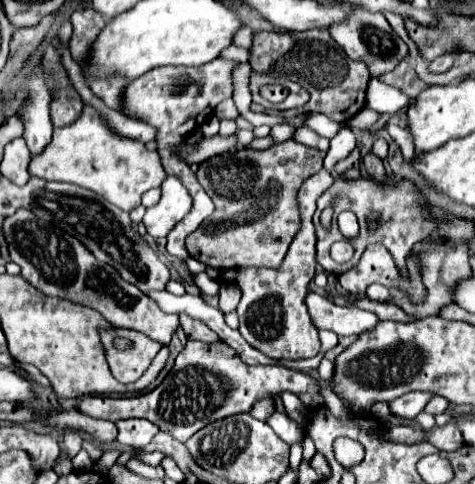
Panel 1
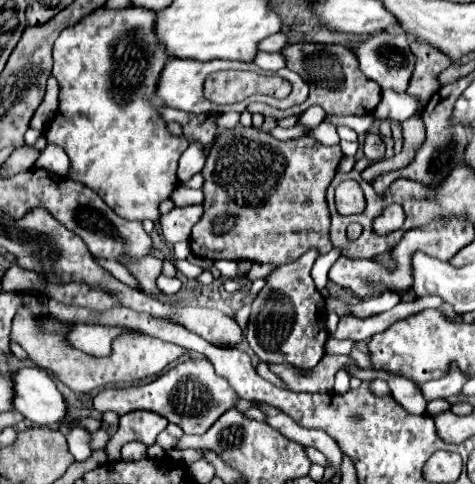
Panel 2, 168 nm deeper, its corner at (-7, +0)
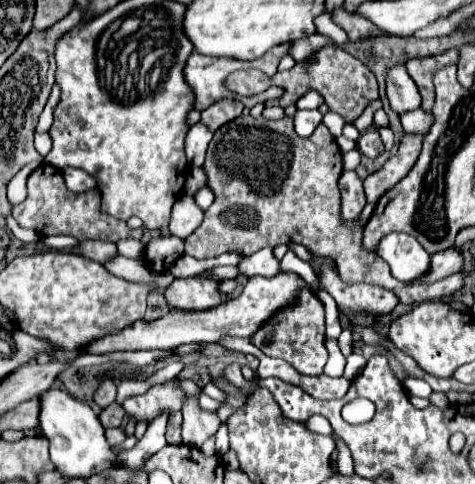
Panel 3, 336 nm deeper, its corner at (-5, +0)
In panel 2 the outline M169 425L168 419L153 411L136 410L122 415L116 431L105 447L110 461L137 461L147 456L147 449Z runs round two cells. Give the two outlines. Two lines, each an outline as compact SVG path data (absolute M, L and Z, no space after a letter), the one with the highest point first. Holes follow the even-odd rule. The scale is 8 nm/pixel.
M136 410L122 415L116 431L105 447L107 458L110 461L121 461L121 449L126 443L139 441L147 446L156 442L157 435L169 425L168 419L153 411Z
M132 441L126 443L121 449L121 460L124 461L137 461L147 456L147 446L145 443L139 443L139 441Z

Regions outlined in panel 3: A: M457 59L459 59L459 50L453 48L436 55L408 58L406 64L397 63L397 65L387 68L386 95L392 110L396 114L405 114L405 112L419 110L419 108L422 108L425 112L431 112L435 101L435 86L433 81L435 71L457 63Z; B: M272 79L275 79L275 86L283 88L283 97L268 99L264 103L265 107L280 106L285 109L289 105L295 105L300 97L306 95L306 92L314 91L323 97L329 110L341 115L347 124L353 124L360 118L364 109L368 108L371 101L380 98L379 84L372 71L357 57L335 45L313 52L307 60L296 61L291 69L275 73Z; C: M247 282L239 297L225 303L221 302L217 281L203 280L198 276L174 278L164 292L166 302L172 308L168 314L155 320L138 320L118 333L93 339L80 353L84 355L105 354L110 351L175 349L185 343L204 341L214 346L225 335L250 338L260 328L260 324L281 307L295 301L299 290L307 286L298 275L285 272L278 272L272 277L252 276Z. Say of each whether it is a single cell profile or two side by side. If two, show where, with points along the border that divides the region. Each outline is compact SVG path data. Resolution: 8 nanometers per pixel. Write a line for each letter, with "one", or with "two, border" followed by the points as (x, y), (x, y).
A: two, border (405, 64), (405, 68), (420, 95), (421, 107)
B: one
C: two, border (221, 302), (208, 309), (172, 309)

